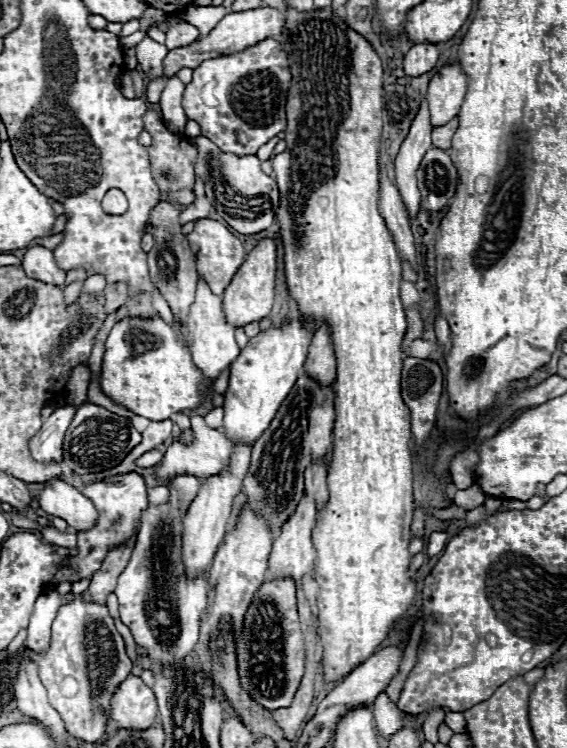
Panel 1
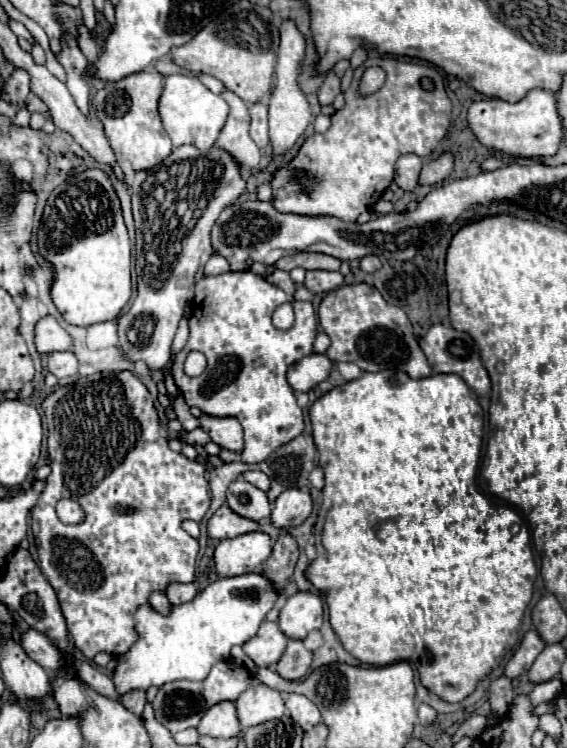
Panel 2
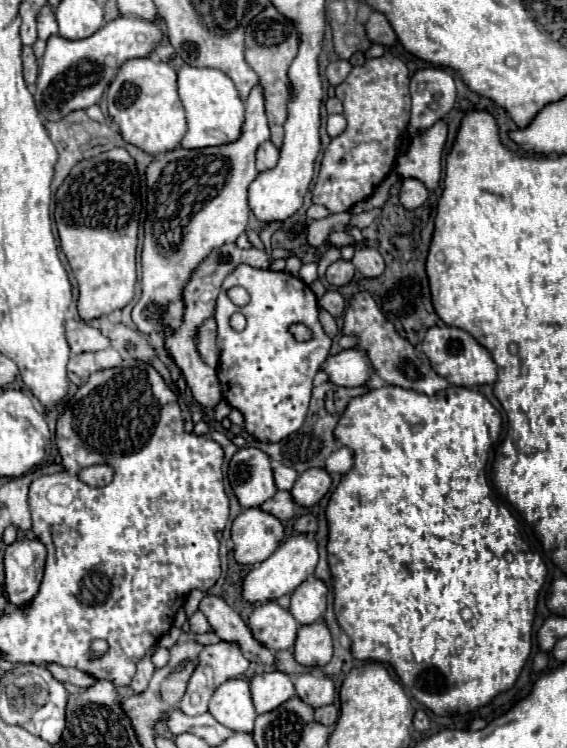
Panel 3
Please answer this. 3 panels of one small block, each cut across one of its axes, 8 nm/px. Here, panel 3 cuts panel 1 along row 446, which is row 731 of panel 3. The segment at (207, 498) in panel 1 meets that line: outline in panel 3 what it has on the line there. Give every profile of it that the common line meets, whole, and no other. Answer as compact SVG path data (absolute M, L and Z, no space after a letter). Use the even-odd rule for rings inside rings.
M228 680L210 698L208 712L234 732L252 732L256 710L250 698L248 680Z

